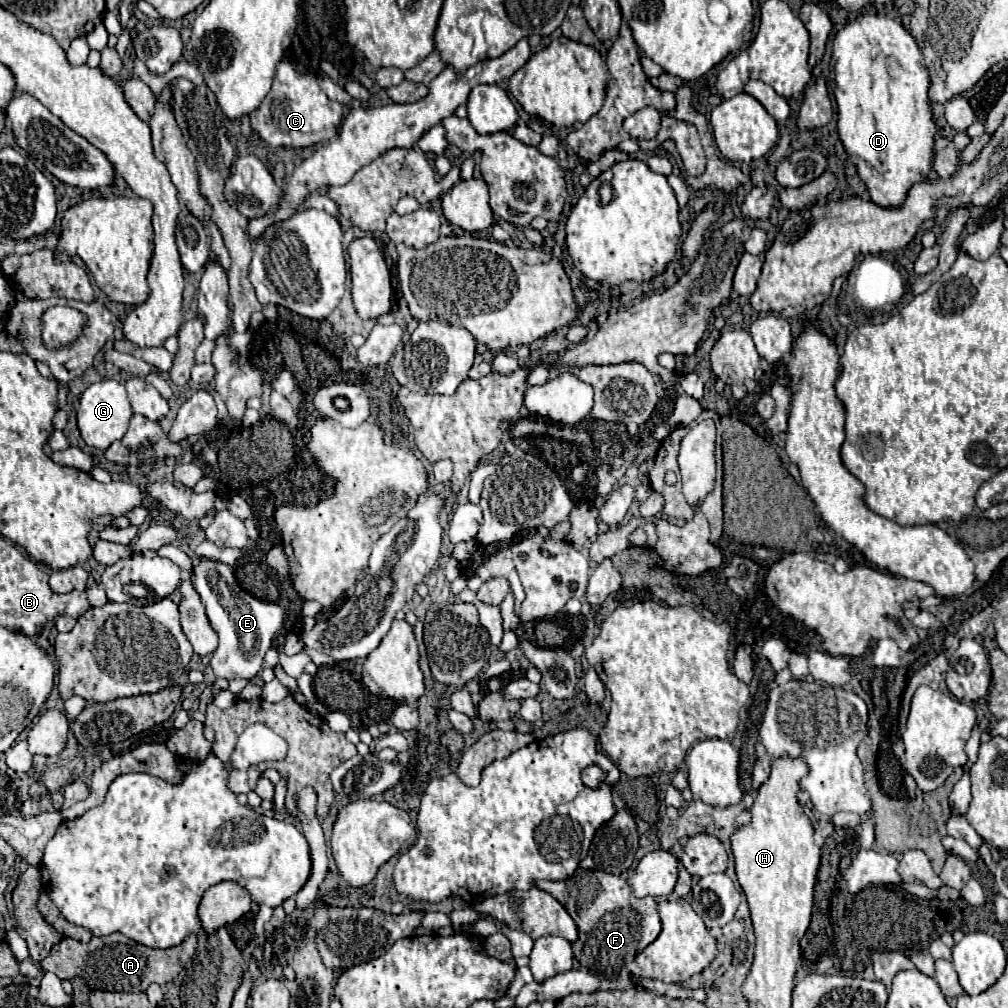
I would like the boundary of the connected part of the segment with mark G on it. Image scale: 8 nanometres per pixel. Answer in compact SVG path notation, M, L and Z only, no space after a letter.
M117 380L95 382L81 394L81 402L77 410L77 424L79 424L85 444L91 448L105 450L111 446L111 442L121 440L123 434L127 432L127 424L131 416L133 416L133 410L131 410L125 386Z

